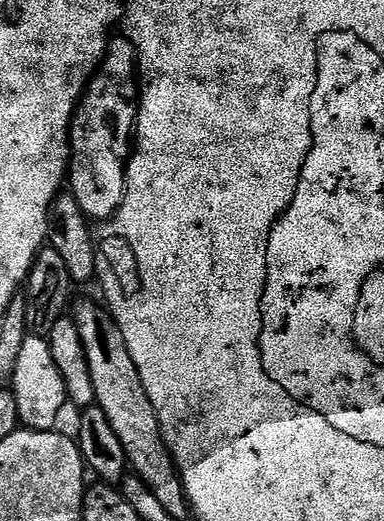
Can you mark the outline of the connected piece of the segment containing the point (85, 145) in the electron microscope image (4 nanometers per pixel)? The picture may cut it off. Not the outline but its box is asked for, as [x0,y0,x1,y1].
[69,38,140,222]

